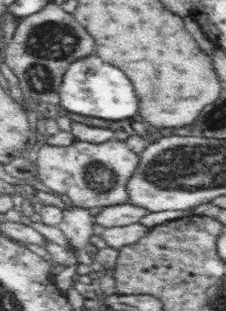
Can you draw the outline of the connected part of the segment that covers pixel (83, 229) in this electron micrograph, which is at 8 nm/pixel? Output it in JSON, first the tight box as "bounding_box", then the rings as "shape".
{"bounding_box":[56,205,94,248],"shape":[[[68,205],[68,209],[63,210],[63,218],[56,225],[68,239],[72,248],[84,248],[89,243],[94,229],[93,217],[88,210]]]}

